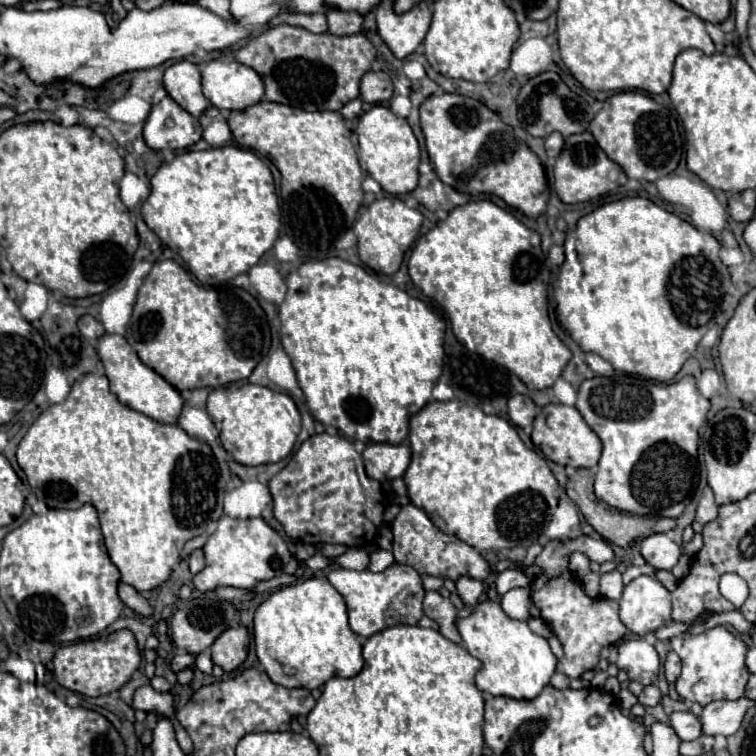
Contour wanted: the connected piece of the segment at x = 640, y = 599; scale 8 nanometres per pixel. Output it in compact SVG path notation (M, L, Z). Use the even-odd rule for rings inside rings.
M651 576L631 580L619 602L621 622L629 632L645 636L671 622L671 594Z

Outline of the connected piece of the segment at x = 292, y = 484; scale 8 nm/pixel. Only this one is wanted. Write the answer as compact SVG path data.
M331 432L309 436L299 446L291 462L269 480L269 490L273 496L273 514L281 522L285 534L293 540L313 544L313 546L327 544L327 542L343 544L349 548L371 546L375 540L377 528L383 523L385 507L389 504L389 502L383 503L386 501L384 501L380 483L366 475L362 455L356 451L353 442L349 438L343 438Z

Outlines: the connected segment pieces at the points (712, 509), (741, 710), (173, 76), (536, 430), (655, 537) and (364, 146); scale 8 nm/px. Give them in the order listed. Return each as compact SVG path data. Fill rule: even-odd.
M705 488L703 490L703 498L701 498L699 506L697 506L695 520L701 522L701 524L707 524L707 522L711 522L715 518L717 518L717 504L715 504L715 498L713 498L711 488Z
M747 698L721 700L721 702L711 702L703 706L703 712L699 714L703 734L711 734L711 736L735 734L741 726L741 720L747 708L751 706L753 706L753 700L747 700Z
M179 60L165 70L163 86L167 94L191 116L201 116L207 108L207 98L201 92L201 72L189 60Z
M565 404L543 406L533 422L531 440L545 454L545 458L549 458L561 466L593 468L599 462L599 454L601 454L599 437L596 434L591 434L591 428L583 422L583 416L573 406L565 406Z
M651 534L641 542L641 556L657 570L671 570L681 556L681 548L667 534Z
M373 106L358 119L358 159L361 166L381 184L389 194L409 194L419 178L419 144L405 118L397 118L387 106Z

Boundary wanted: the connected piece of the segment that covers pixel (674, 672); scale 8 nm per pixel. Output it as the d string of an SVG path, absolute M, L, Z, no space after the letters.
M669 650L667 660L665 660L665 676L667 676L667 682L669 684L675 682L679 674L681 674L681 658L673 650Z

